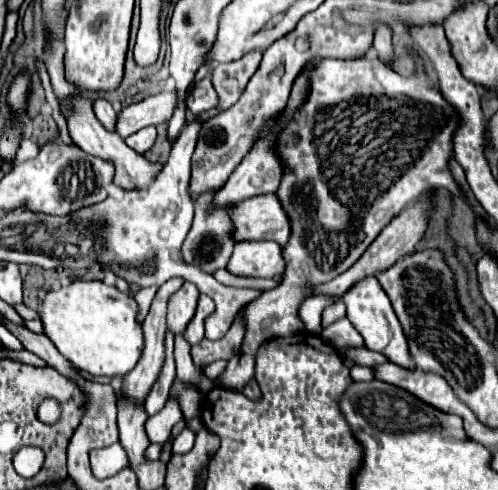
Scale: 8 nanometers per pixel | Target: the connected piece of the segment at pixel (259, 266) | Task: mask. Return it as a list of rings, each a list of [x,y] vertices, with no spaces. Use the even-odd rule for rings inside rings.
[[[274,241],[236,243],[226,269],[238,277],[270,279],[274,275],[280,275],[284,273],[284,259],[280,257],[280,245],[276,245]]]

